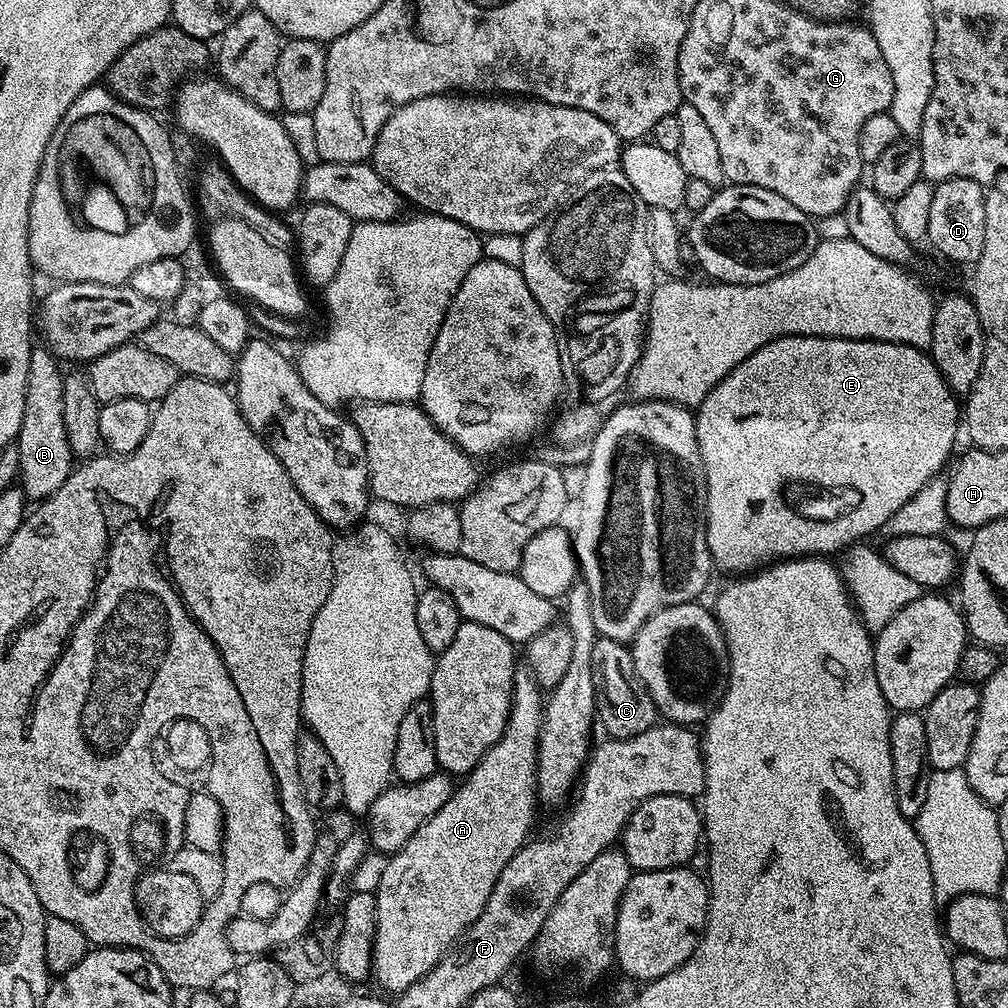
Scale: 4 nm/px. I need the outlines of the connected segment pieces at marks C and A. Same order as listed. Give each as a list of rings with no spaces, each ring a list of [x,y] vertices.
[[[605,636],[597,638],[592,651],[592,681],[598,724],[608,731],[607,735],[611,739],[634,738],[656,727],[658,713],[654,706],[654,698],[650,698],[650,694],[644,689],[644,683],[640,681],[638,670],[634,670],[632,649],[628,644]]]
[[[517,667],[512,679],[512,708],[508,712],[506,730],[502,734],[502,738],[498,738],[498,742],[494,742],[494,746],[490,746],[490,750],[486,750],[486,754],[480,759],[478,766],[474,766],[474,770],[455,785],[452,797],[448,799],[446,806],[442,806],[442,810],[438,810],[438,814],[434,814],[434,818],[422,822],[422,826],[418,826],[418,830],[414,830],[414,838],[410,838],[410,842],[406,842],[406,846],[402,846],[402,850],[391,853],[387,857],[382,880],[374,893],[376,897],[376,933],[373,934],[370,975],[373,981],[376,979],[376,984],[381,988],[381,990],[379,989],[381,993],[393,992],[393,994],[399,994],[404,992],[410,986],[414,986],[414,982],[418,982],[418,978],[422,978],[434,968],[437,962],[448,953],[448,949],[452,947],[456,939],[476,921],[478,914],[482,914],[482,910],[490,898],[490,890],[494,890],[494,882],[498,882],[498,874],[502,874],[502,870],[506,870],[506,862],[510,862],[510,858],[514,858],[516,851],[529,839],[530,833],[528,831],[532,828],[532,819],[536,816],[536,804],[538,805],[535,756],[540,737],[540,726],[544,721],[545,703],[545,693],[536,683],[535,676],[529,672],[527,667]]]

